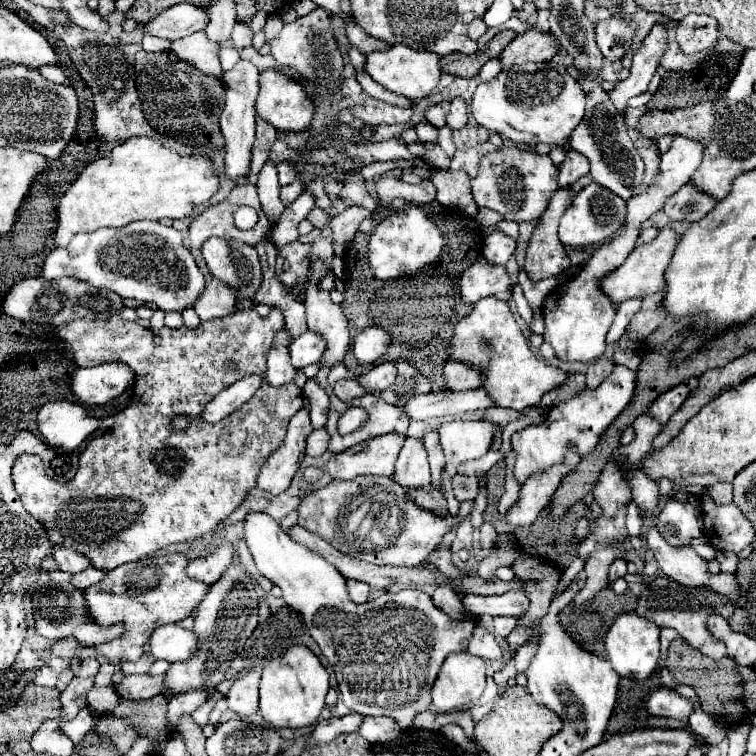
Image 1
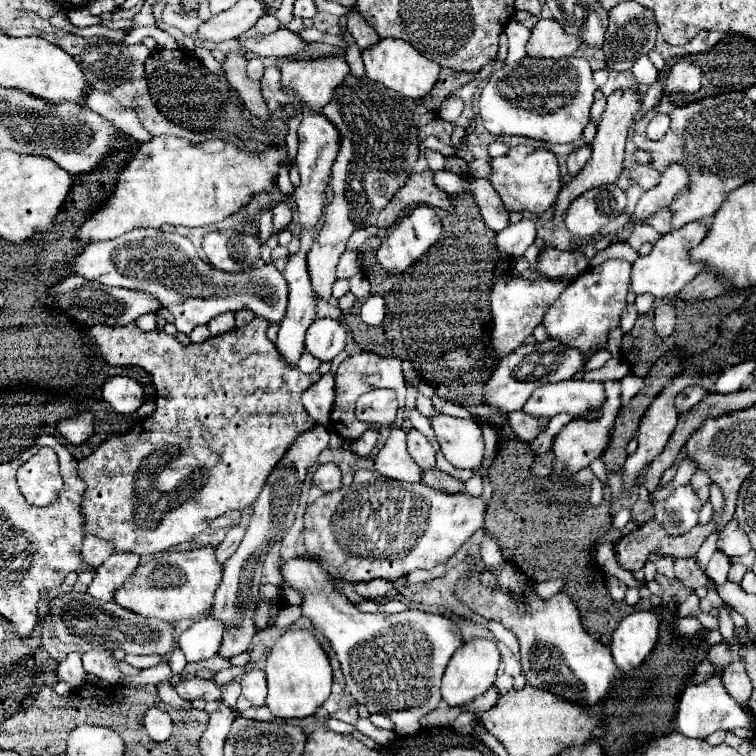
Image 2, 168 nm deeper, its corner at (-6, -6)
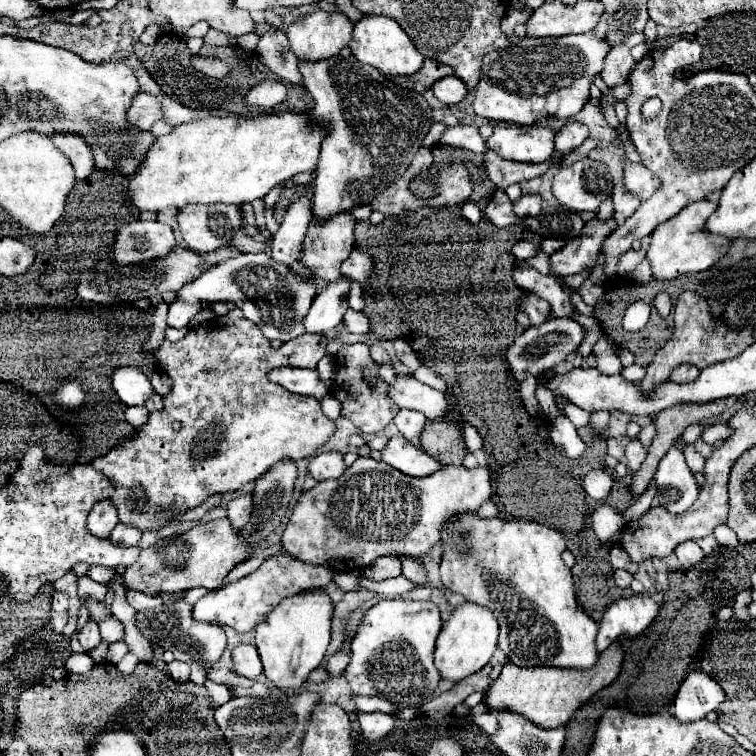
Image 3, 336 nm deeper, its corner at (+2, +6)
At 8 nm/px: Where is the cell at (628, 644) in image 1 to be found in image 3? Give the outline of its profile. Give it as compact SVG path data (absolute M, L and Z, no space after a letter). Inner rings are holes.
M649 596L619 598L613 602L599 624L597 650L605 652L619 638L637 638L657 616L657 604Z

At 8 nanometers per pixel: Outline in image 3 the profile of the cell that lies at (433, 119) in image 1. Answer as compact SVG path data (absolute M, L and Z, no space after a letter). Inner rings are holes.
M445 76L445 78L437 80L431 90L433 90L435 98L443 104L459 104L467 94L465 84L457 76Z

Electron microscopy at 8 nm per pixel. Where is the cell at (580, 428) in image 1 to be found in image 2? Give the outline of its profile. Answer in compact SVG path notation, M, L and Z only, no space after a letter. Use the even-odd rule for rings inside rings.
M633 374L625 376L625 378L621 380L621 386L623 386L621 404L629 404L629 400L631 400L639 390L641 390L641 384L643 384L643 380L641 380L641 378L637 378L637 376L633 376Z

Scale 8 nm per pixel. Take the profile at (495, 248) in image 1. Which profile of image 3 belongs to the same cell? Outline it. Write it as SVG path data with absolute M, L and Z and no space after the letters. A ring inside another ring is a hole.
M523 194L523 196L513 204L513 212L515 212L515 216L517 216L519 220L537 216L537 212L541 212L541 196L539 196L539 194Z

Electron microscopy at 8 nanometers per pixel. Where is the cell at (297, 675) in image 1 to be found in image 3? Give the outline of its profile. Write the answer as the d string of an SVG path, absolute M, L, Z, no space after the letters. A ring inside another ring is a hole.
M295 594L281 600L281 604L269 612L265 622L257 624L257 650L263 662L263 674L269 682L279 690L297 690L307 682L309 674L323 664L331 638L331 616L333 604L325 594Z

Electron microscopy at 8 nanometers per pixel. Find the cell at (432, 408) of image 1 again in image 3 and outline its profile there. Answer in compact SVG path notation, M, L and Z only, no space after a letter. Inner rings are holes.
M553 318L553 320L545 320L539 326L531 326L523 330L523 334L517 336L515 342L505 350L505 362L513 372L515 382L521 384L527 376L539 378L545 372L549 372L553 366L565 362L567 354L575 352L577 346L581 344L583 334L585 334L585 328L571 318Z

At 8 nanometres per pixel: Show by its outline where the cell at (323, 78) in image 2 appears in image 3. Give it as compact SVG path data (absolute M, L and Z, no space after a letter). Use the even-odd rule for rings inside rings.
M313 12L287 28L291 52L297 60L317 62L337 56L351 40L353 22L341 12Z

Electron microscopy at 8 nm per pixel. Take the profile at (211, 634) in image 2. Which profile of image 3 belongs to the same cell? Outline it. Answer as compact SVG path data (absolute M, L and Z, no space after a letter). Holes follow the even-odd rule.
M279 554L269 560L265 560L255 572L249 576L229 584L221 586L217 592L209 592L209 596L203 596L195 606L193 606L193 620L195 622L209 622L209 624L221 624L221 626L231 626L237 632L249 632L253 630L259 622L267 618L267 614L283 600L299 590L305 588L321 588L331 582L333 570L327 568L317 568L311 564L305 564L291 554Z

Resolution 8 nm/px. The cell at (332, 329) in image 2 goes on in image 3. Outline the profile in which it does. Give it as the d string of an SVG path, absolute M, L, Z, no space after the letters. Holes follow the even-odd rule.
M343 278L337 284L327 284L319 290L303 322L305 334L325 334L329 330L335 330L341 324L343 314L349 308L345 300L349 288L351 288L351 280Z

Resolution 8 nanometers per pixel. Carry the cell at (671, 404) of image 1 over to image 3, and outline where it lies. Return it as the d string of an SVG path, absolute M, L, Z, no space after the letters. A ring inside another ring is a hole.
M685 364L685 366L673 370L671 380L673 380L675 384L689 384L689 382L693 382L697 376L699 376L699 370L693 368L691 364Z

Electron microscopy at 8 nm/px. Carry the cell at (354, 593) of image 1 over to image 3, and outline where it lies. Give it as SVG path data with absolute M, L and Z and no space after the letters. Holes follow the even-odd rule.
M385 556L385 558L377 558L373 564L361 568L363 576L375 582L387 580L387 578L395 578L401 574L401 560L397 556Z

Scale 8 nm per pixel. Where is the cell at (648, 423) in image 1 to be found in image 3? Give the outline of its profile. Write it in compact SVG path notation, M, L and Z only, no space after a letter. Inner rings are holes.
M683 292L673 306L673 316L675 316L673 336L655 354L653 362L647 366L645 378L639 382L639 388L645 394L651 394L659 384L669 380L671 372L681 364L695 364L699 370L703 370L707 366L725 362L725 360L741 354L747 346L751 346L755 342L751 330L731 332L725 328L721 318L709 318L709 306L697 292Z

